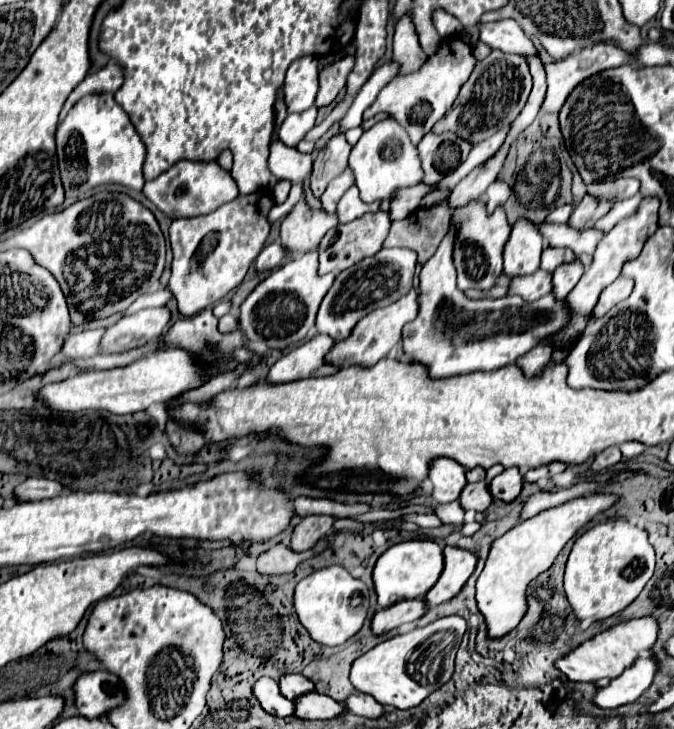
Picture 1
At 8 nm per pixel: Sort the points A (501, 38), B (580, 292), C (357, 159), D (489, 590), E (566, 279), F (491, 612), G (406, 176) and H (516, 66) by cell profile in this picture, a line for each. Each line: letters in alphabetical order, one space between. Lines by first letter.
A
B
C G
D F
E
H

